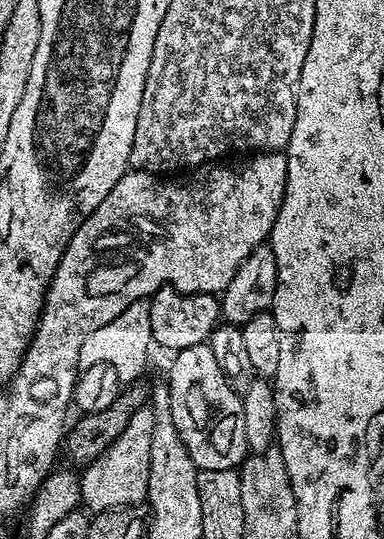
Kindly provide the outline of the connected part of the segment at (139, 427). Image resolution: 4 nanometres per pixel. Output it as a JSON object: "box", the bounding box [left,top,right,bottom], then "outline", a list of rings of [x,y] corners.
{"box":[79,405,155,512],"outline":[[[145,405],[130,417],[130,425],[122,429],[122,437],[114,441],[96,460],[83,468],[79,476],[82,503],[89,512],[109,511],[115,507],[140,505],[147,500],[150,485],[150,441],[154,432],[155,415]]]}

